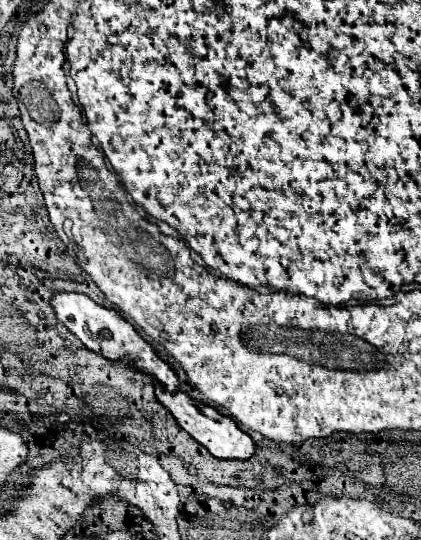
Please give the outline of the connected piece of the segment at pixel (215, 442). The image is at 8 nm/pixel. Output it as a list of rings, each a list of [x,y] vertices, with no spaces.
[[[154,381],[154,387],[156,387],[158,401],[174,415],[174,419],[178,421],[178,425],[186,433],[190,433],[200,445],[204,445],[214,457],[218,457],[218,459],[250,459],[252,457],[252,453],[254,453],[254,441],[230,417],[224,417],[214,407],[208,407],[208,405],[204,405],[200,401],[194,401],[182,389],[176,391],[176,393],[168,393],[156,381]]]

